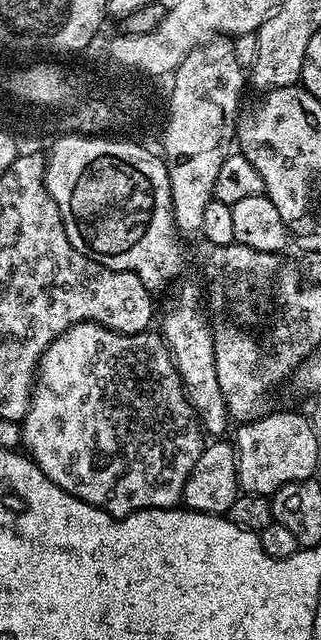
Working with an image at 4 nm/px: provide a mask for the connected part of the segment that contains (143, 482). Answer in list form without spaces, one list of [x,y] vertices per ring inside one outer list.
[[[89,323],[57,336],[38,363],[30,409],[20,423],[25,451],[45,476],[68,494],[119,518],[145,508],[175,507],[204,447],[204,429],[158,330],[124,334]]]

